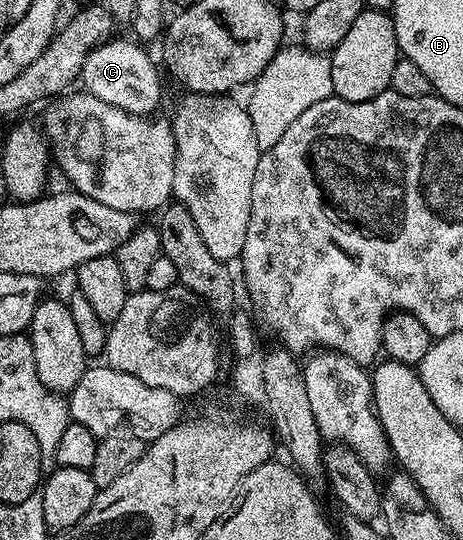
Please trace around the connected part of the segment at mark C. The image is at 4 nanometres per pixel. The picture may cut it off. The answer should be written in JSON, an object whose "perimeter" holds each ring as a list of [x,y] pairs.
{"perimeter":[[[112,37],[107,42],[94,47],[89,57],[85,57],[81,83],[87,86],[84,87],[86,94],[97,97],[125,113],[150,116],[154,112],[151,110],[158,105],[159,98],[163,95],[163,87],[159,84],[160,68],[157,63],[155,68],[146,46],[132,42]]]}

